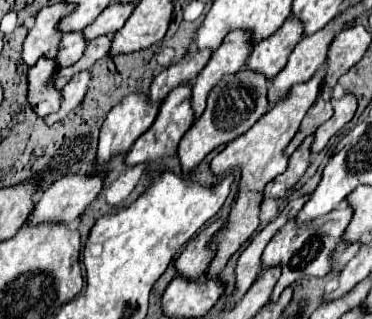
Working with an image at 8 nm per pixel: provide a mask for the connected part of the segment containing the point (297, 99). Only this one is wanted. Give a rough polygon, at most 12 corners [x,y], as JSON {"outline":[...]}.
{"outline":[[324,68],[298,84],[214,160],[240,170],[238,198],[214,234],[206,278],[258,228],[266,182],[288,166],[286,144],[314,104]]}

